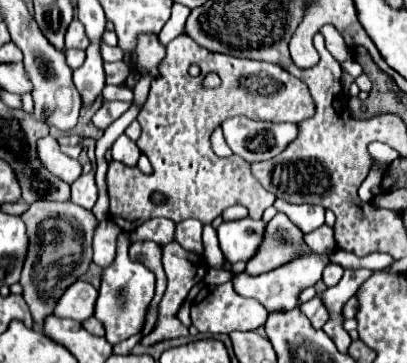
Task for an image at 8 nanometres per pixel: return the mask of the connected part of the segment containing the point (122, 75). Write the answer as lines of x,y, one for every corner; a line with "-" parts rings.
111,62
105,64
105,74
107,74
107,84
123,84
129,76
131,68
125,62

